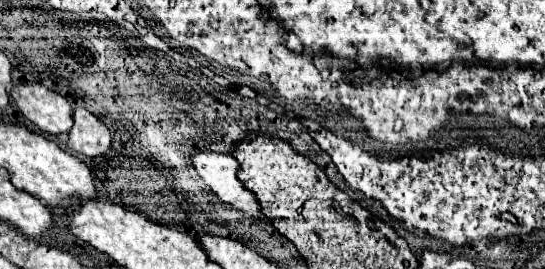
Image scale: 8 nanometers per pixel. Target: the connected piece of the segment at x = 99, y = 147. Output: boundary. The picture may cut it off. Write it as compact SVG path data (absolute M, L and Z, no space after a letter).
M77 108L67 146L83 156L101 156L111 146L111 132L95 114L85 108Z

